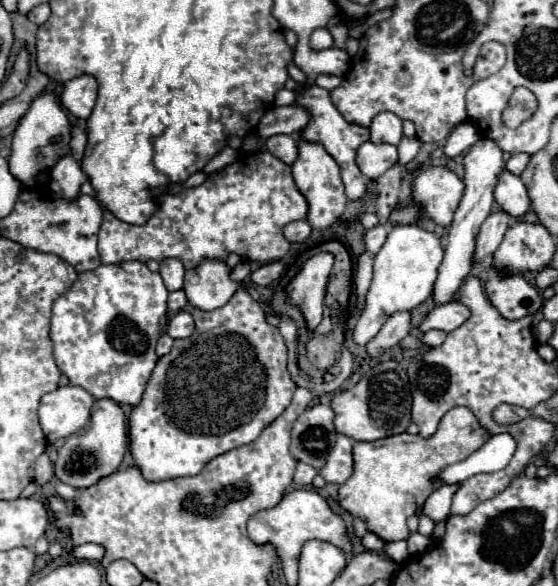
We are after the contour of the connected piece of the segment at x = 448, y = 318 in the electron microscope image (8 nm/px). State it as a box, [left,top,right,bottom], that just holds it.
[420,301,470,333]

